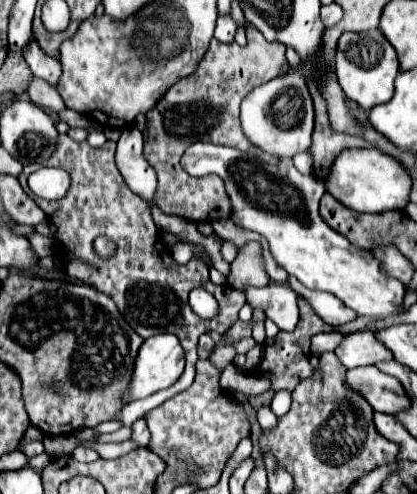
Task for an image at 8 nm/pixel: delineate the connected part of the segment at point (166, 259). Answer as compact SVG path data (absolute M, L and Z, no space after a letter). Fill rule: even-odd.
M59 134L53 156L39 164L25 166L19 176L19 182L23 190L45 210L47 220L55 226L57 254L65 254L65 276L79 280L87 286L93 286L95 290L111 296L119 312L123 314L125 322L141 338L173 332L185 350L187 366L183 376L179 378L179 384L173 384L173 388L165 392L157 392L145 400L135 400L133 404L127 404L119 412L115 420L121 426L129 428L145 412L163 404L165 400L187 390L193 384L199 336L209 330L227 332L231 324L237 320L237 312L245 304L245 294L235 288L211 284L207 278L207 266L201 258L191 258L185 266L179 266L171 258L171 252L163 244L157 226L151 218L149 206L125 184L123 176L115 166L113 156L115 156L115 142L111 140L107 140L101 148L91 148L87 142L75 142L67 134ZM39 166L59 166L71 174L71 190L63 200L49 204L37 200L37 196L31 194L27 186L27 176ZM99 234L105 234L117 242L117 254L111 260L99 260L93 252L93 238ZM199 286L205 286L219 300L219 316L207 322L197 318L187 302L187 294Z

